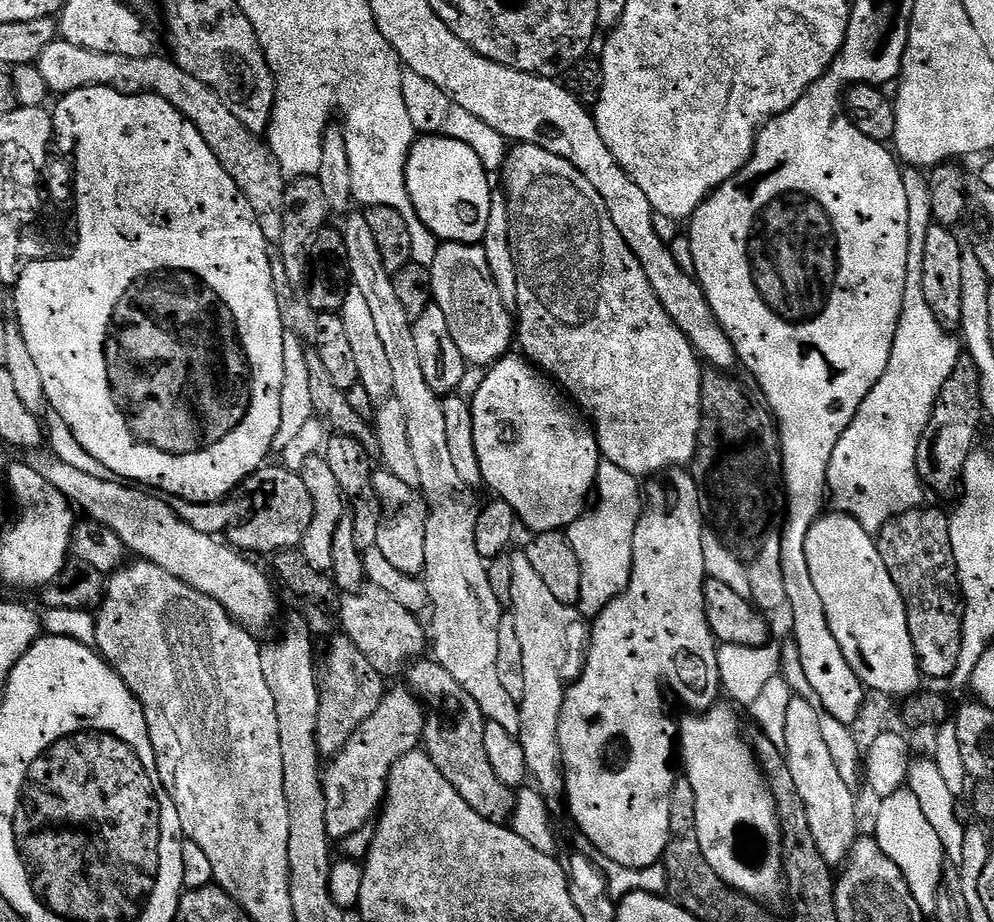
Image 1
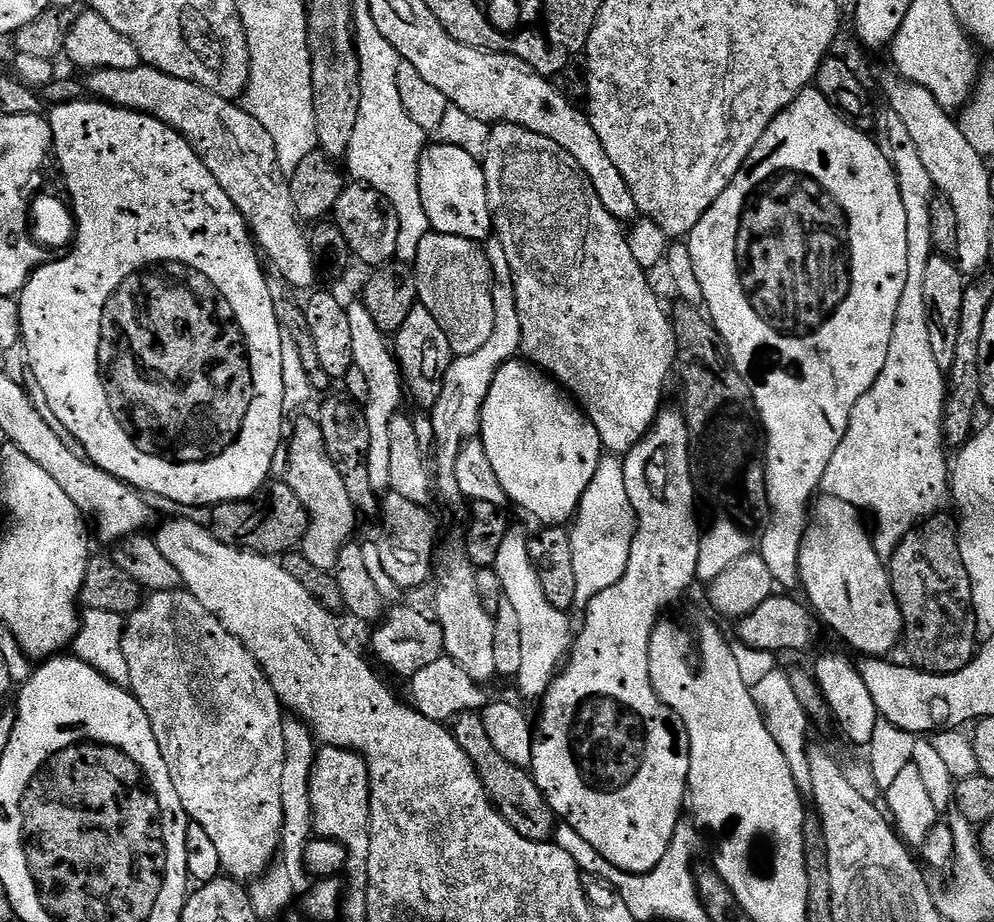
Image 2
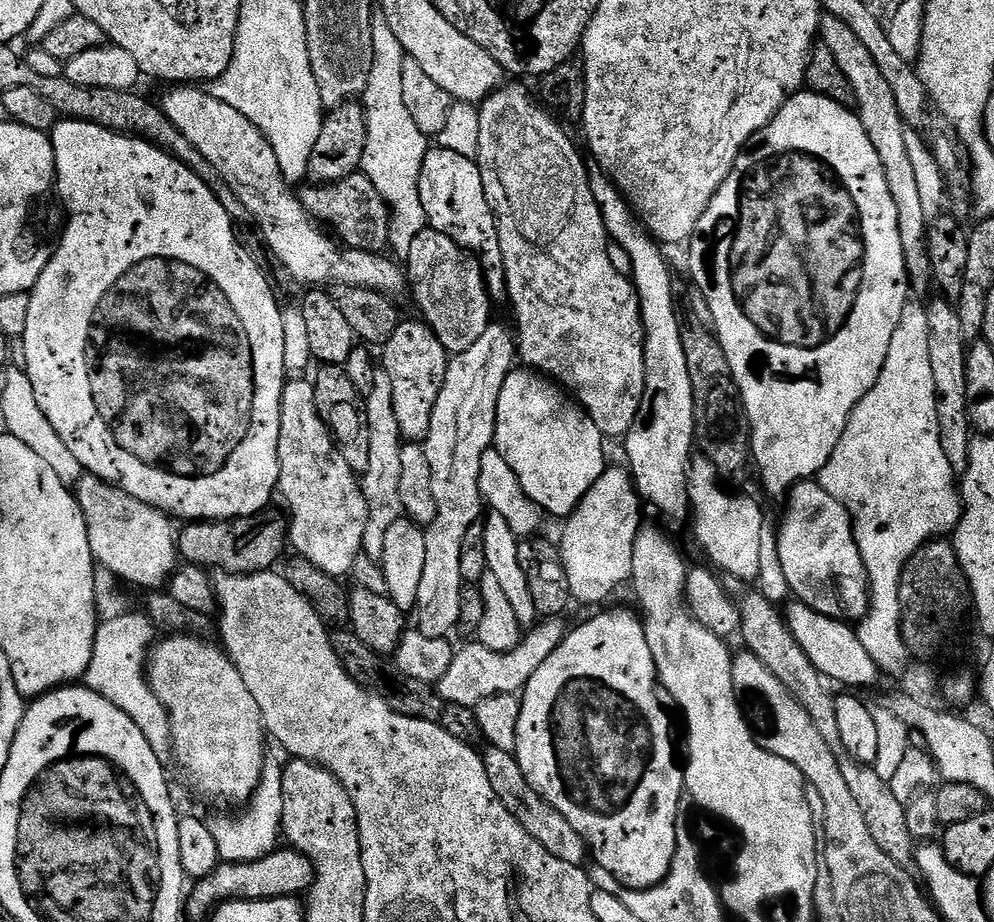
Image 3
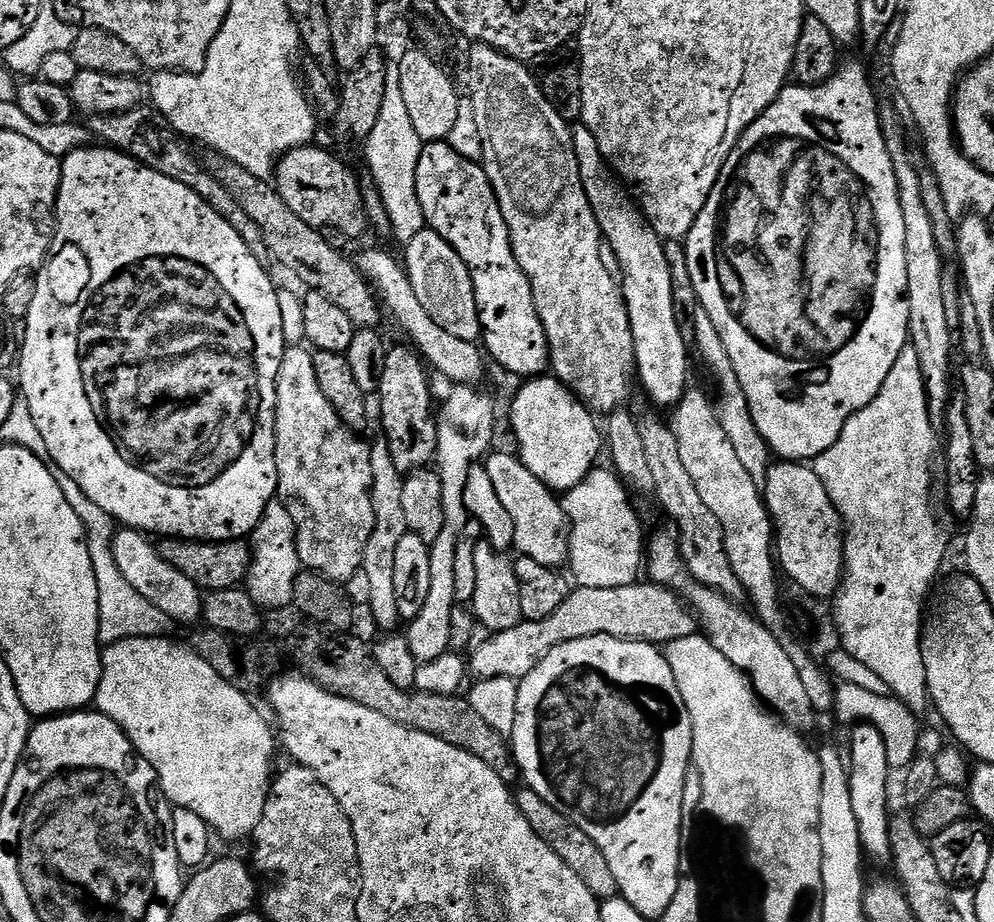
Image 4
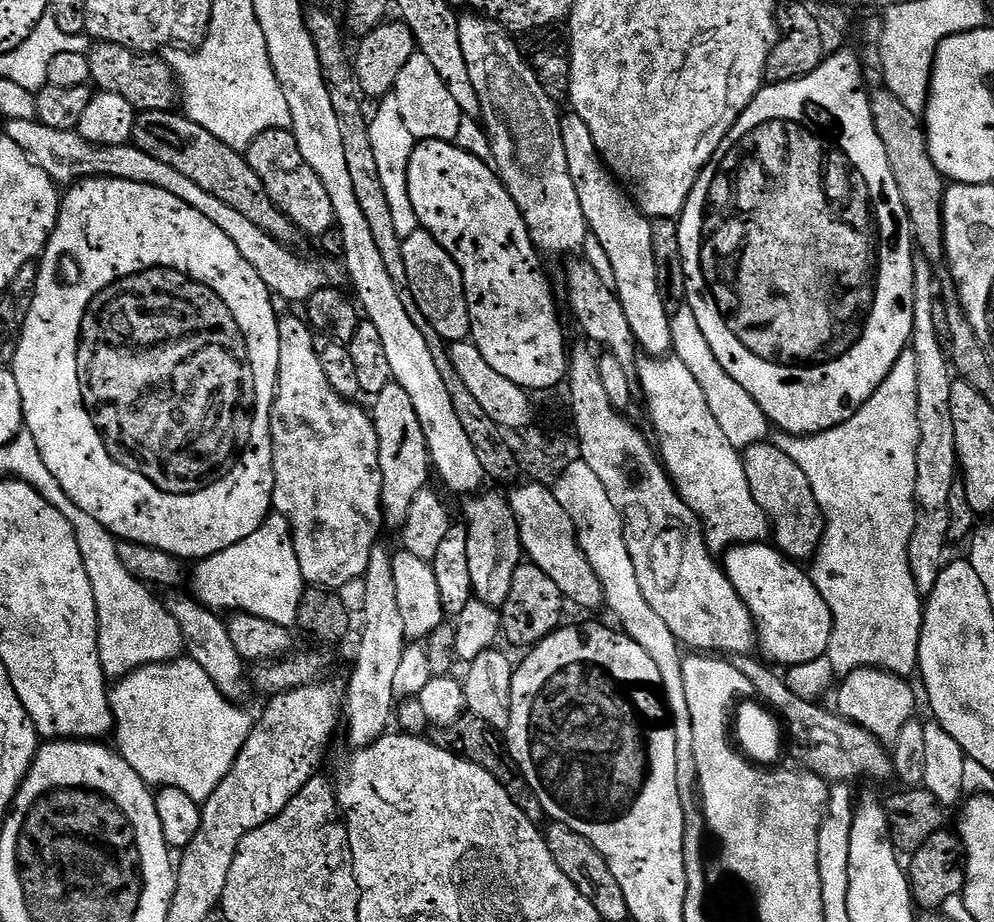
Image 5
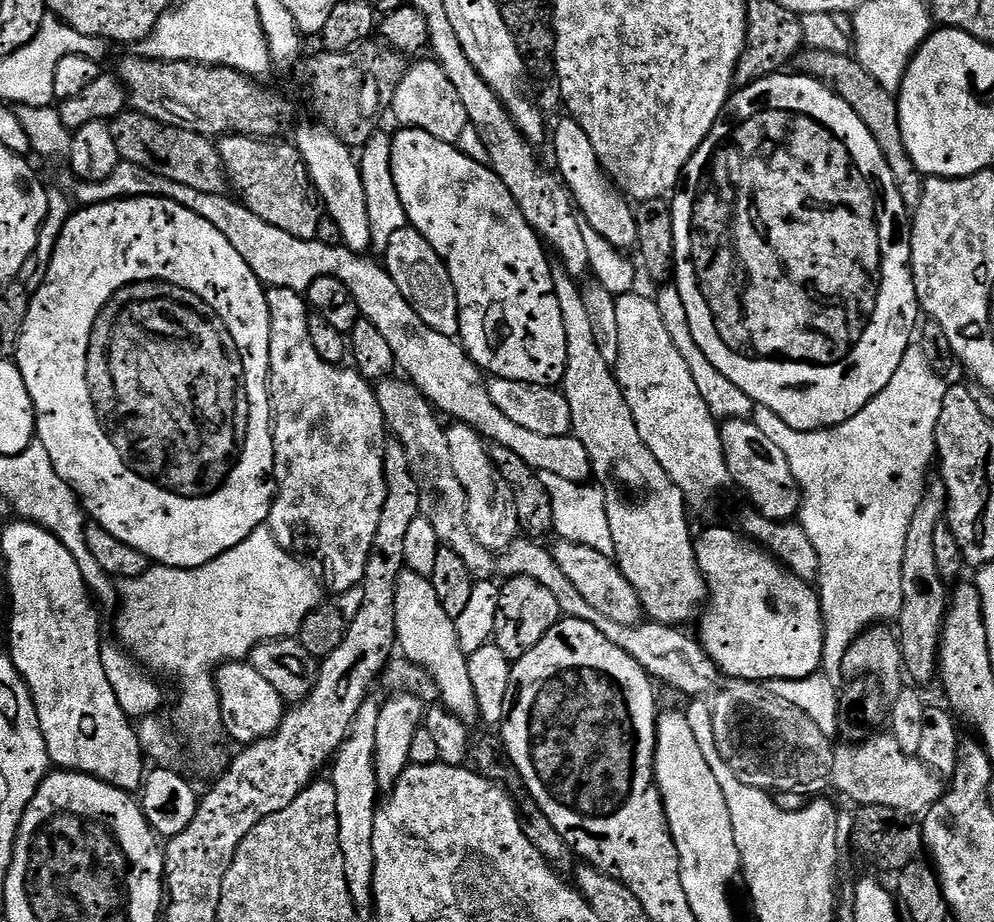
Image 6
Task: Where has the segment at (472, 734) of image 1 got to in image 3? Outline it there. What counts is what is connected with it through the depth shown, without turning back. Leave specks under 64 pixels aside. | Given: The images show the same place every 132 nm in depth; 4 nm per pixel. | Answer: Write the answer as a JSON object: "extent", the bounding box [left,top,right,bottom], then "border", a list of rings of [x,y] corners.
{"extent":[482,746,586,865],"border":[[[491,746],[485,747],[485,749],[483,749],[482,755],[486,766],[486,778],[490,778],[490,786],[494,786],[494,794],[498,794],[502,806],[506,806],[506,810],[510,810],[510,814],[518,822],[518,826],[522,826],[522,830],[526,830],[526,834],[530,834],[530,838],[534,838],[534,842],[538,842],[546,850],[550,850],[550,854],[554,854],[554,858],[562,858],[562,862],[583,865],[584,856],[586,860],[584,839],[578,834],[578,830],[574,830],[574,826],[570,826],[570,822],[566,822],[566,818],[562,818],[562,814],[558,810],[554,810],[554,806],[547,804],[538,795],[534,786],[530,786],[530,782],[526,782],[526,774],[522,774],[522,766],[518,766],[515,755]]]}

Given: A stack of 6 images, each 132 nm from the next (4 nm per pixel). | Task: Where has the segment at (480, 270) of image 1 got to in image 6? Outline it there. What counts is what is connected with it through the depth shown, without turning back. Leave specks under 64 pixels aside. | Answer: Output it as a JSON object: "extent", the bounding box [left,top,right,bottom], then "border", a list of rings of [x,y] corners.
{"extent":[382,226,460,338],"border":[[[406,226],[397,230],[390,237],[390,242],[382,254],[382,267],[394,278],[394,286],[402,290],[402,298],[414,306],[418,318],[430,326],[430,330],[438,330],[438,334],[456,338],[460,335],[460,315],[458,314],[458,298],[454,290],[454,282],[442,262],[442,258],[422,238],[418,229]]]}

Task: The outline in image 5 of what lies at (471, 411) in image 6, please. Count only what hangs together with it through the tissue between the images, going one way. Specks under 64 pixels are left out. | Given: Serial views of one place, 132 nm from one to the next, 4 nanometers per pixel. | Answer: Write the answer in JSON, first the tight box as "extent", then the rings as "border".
{"extent":[6,120,346,302],"border":[[[10,120],[6,124],[6,134],[10,142],[16,145],[31,158],[34,163],[58,186],[71,186],[81,180],[90,180],[94,176],[105,176],[115,180],[125,180],[126,182],[142,182],[142,186],[158,186],[158,190],[166,190],[166,194],[174,194],[174,198],[182,198],[186,206],[194,206],[198,214],[206,214],[234,246],[238,246],[238,254],[258,270],[258,278],[266,282],[269,292],[273,297],[284,300],[300,300],[307,302],[320,288],[331,288],[345,283],[346,276],[342,271],[341,265],[319,264],[316,260],[303,260],[300,256],[295,256],[293,249],[286,244],[279,244],[270,234],[258,230],[254,222],[250,222],[243,214],[238,214],[238,210],[233,210],[231,206],[226,206],[226,202],[218,202],[214,194],[206,194],[202,186],[194,186],[186,174],[174,170],[174,166],[166,166],[166,162],[158,162],[158,158],[150,158],[142,150],[138,150],[136,145],[129,142],[122,146],[99,147],[90,142],[86,142],[77,131],[70,130],[50,130],[41,120]]]}

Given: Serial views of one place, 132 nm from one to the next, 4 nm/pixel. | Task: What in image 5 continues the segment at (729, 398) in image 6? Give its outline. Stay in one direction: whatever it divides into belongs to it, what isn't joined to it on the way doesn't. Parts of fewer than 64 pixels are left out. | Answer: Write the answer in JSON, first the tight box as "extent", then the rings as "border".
{"extent":[670,306,770,450],"border":[[[681,306],[671,313],[670,338],[675,359],[680,360],[682,366],[686,366],[690,374],[694,374],[698,386],[702,386],[706,406],[710,406],[710,414],[714,414],[722,434],[726,434],[726,442],[730,442],[730,446],[737,450],[743,450],[751,444],[767,441],[768,428],[770,429],[768,415],[764,413],[762,406],[758,406],[758,402],[754,402],[754,398],[750,398],[750,394],[746,394],[746,390],[742,390],[742,386],[738,386],[738,382],[734,382],[734,378],[730,378],[730,374],[726,374],[726,370],[722,370],[722,362],[714,358],[714,350],[710,350],[702,330],[698,330],[694,310]]]}

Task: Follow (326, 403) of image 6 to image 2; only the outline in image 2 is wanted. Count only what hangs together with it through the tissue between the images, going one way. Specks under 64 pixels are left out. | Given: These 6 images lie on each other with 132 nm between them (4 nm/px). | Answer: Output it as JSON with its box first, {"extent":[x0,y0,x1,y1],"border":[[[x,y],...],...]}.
{"extent":[286,419,358,573],"border":[[[315,419],[300,420],[293,428],[291,425],[286,452],[287,448],[286,482],[292,487],[294,494],[298,494],[302,506],[308,512],[308,529],[302,545],[304,557],[318,566],[318,570],[334,573],[342,548],[353,539],[352,531],[356,528],[356,520],[358,521],[356,507],[354,502],[350,502],[342,474],[338,474],[334,462],[330,462],[330,454],[326,454],[326,438],[322,438],[322,430]]]}

